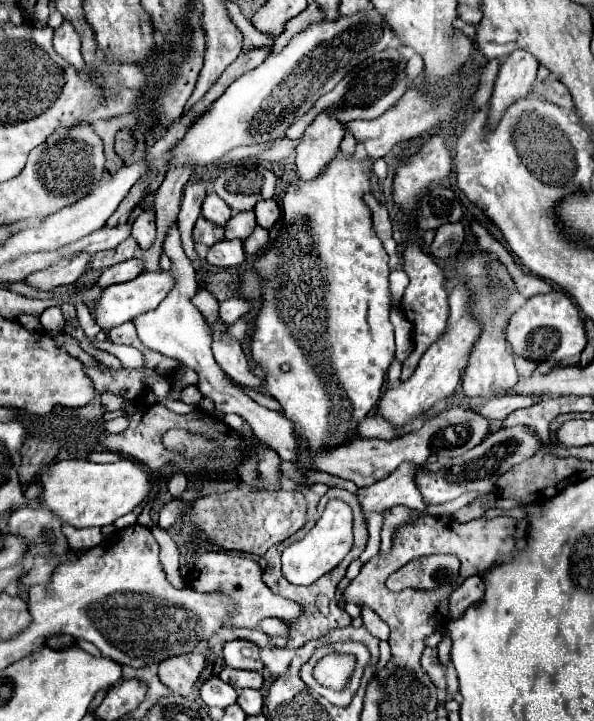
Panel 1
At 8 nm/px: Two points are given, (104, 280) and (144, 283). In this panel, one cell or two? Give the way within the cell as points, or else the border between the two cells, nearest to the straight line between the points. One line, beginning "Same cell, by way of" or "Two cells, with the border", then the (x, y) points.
Two cells, with the border (104, 288), (110, 287), (110, 285), (131, 281), (132, 279), (138, 277), (140, 273), (144, 272)

